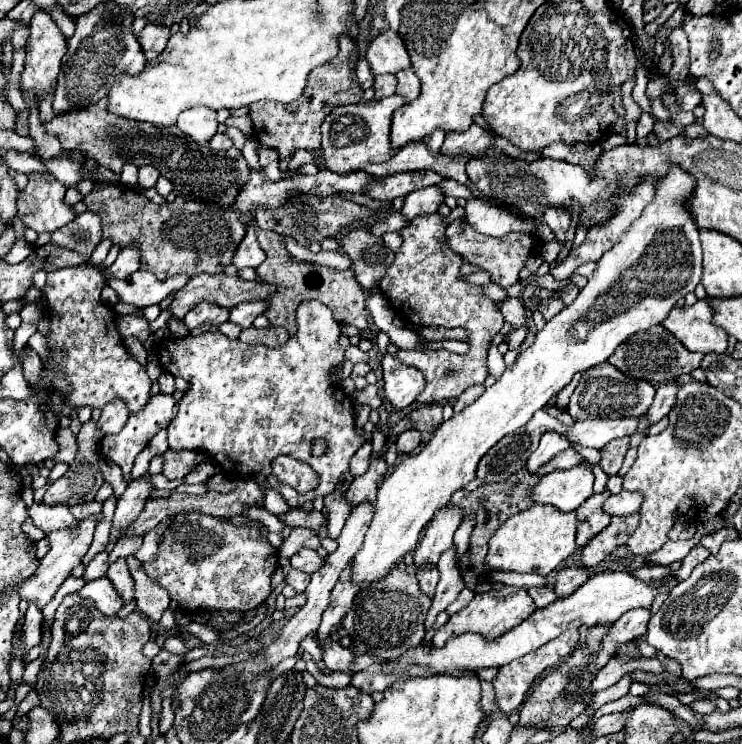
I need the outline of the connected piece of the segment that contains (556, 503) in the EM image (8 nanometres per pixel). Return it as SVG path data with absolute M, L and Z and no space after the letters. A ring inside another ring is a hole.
M574 466L570 470L556 470L540 478L530 490L534 504L552 504L560 512L576 510L588 496L592 496L594 474L588 466Z

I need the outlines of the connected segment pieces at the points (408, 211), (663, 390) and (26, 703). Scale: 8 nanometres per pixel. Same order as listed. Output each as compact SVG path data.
M428 186L428 188L416 190L404 198L402 214L408 220L414 220L416 216L438 212L440 204L444 204L444 192L438 186Z
M676 382L658 386L656 398L654 398L654 402L652 402L650 410L648 410L648 418L650 418L648 424L650 424L650 426L656 424L656 422L660 422L664 416L668 416L668 412L672 410L672 406L674 406L674 402L676 402L674 396L676 396L678 388L680 388L680 384L676 384Z
M35 690L28 693L23 702L19 705L16 716L27 714L33 708L40 706L40 700Z

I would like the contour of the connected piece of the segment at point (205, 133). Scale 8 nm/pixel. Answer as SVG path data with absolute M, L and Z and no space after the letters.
M196 106L190 110L184 110L176 122L176 126L190 136L194 142L208 142L216 130L218 130L218 120L216 120L216 112L204 106Z

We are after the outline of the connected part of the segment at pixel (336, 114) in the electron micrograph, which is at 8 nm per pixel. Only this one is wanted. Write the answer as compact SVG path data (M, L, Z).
M394 94L380 100L368 100L368 102L334 108L322 124L322 150L324 150L326 168L338 174L348 174L362 168L364 164L390 160L398 152L390 144L392 114L402 104L406 104L406 100Z

